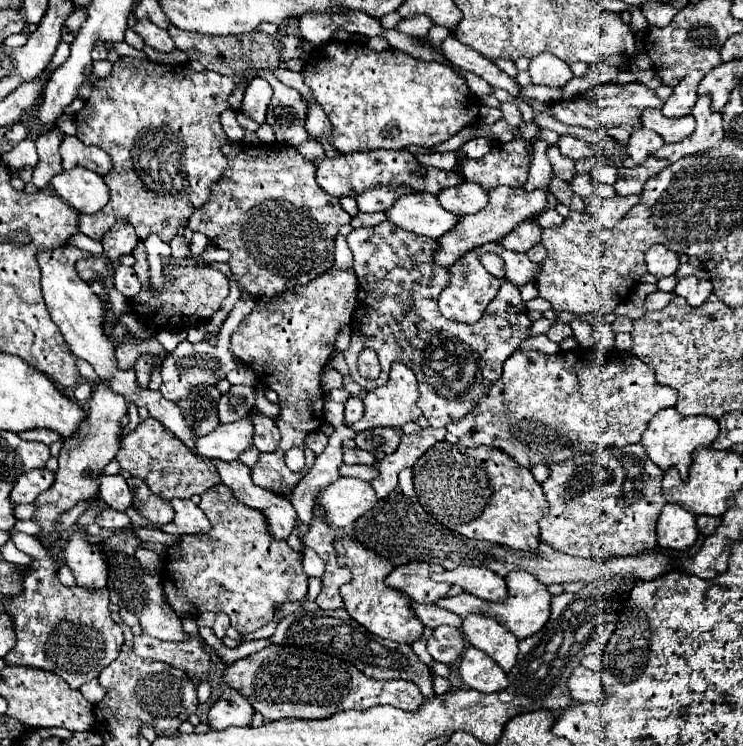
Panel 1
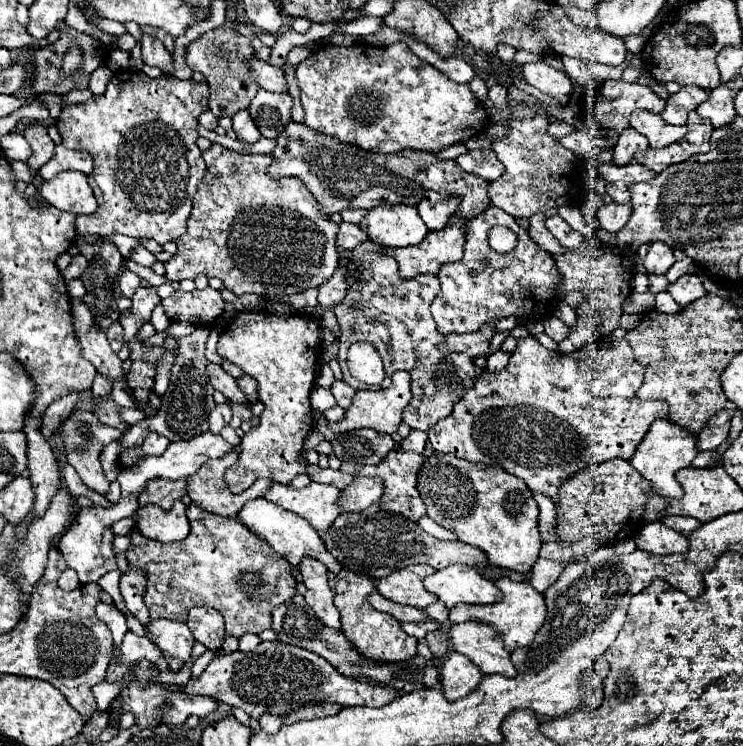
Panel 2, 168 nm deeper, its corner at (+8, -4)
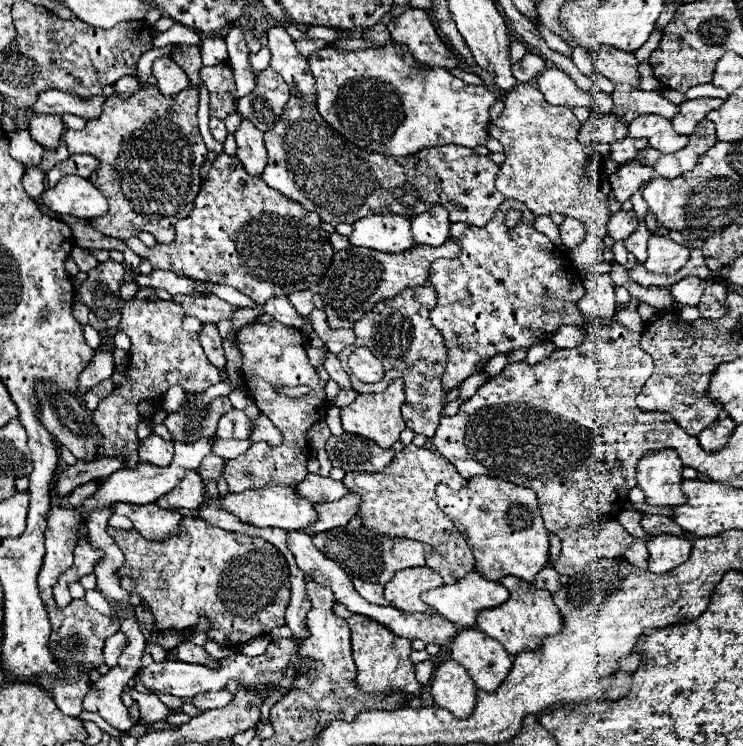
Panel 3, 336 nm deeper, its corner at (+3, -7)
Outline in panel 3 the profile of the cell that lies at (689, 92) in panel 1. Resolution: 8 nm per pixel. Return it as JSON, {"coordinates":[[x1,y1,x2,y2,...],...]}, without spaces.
{"coordinates":[[695,98,695,100,685,100,679,104,679,112,673,118,673,128,679,134,691,134,695,124,707,116,707,112,719,108,723,100,719,98]]}

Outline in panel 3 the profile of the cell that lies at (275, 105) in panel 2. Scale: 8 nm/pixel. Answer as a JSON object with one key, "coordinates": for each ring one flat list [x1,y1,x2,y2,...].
{"coordinates":[[267,68,259,72,259,84,255,92,239,98,237,110,243,118,251,120,255,128,267,132,279,122,287,100,289,88,285,80,279,74,275,74,273,68]]}

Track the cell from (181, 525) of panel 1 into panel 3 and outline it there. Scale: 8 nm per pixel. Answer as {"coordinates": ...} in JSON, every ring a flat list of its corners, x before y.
{"coordinates":[[117,504,113,508,117,514,131,518,133,528,147,540,169,540,179,534,181,514,177,510,165,510,157,504,137,506,137,504]]}

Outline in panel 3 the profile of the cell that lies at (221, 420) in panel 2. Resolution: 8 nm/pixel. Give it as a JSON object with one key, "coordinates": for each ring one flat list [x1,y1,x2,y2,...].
{"coordinates":[[231,410,227,414,223,414,219,418,217,424,217,432,215,438,239,438,239,440,247,440,251,434,251,422,249,418,241,412,241,410]]}

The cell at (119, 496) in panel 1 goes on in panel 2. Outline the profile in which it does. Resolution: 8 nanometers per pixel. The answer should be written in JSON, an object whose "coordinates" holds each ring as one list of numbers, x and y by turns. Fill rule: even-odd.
{"coordinates":[[74,410,68,415,66,421,62,421,62,425,58,429,58,435,60,435,62,443,64,443,64,453,66,453,68,463,78,471,78,475,84,481,84,485,88,485,90,489,94,489,98,493,106,493,108,487,110,487,110,483,108,483,108,479,102,473,100,455,104,445,117,440,122,435,120,430,100,425,100,421,93,412],[70,453,74,453,74,455,70,455]]}

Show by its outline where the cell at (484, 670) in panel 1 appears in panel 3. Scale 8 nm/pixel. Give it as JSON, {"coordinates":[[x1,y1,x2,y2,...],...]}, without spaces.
{"coordinates":[[455,660,443,662,431,680,431,694,437,706,447,708,459,718,467,718,475,706,477,686,469,672]]}

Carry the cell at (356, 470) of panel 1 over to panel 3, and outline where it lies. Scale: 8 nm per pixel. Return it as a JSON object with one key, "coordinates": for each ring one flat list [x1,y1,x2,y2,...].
{"coordinates":[[309,474,307,480,303,480,299,486,297,486,297,492,311,500,313,504,323,504,323,502,333,502,333,500,339,500,341,496,345,496,349,490,333,480,333,478,323,478,319,474]]}

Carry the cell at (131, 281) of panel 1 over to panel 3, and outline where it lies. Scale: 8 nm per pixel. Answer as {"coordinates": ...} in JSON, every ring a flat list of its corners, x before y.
{"coordinates":[[153,270,151,274,139,274,135,278,137,286,149,286,149,288,159,288,169,292,171,296,175,294,197,294,195,292,195,280,187,280,183,276,177,276,175,272,161,272,161,270]]}

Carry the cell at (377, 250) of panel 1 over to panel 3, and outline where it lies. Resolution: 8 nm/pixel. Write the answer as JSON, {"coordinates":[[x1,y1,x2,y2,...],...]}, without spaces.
{"coordinates":[[415,286,407,288,401,294,393,296,391,300,381,300,367,312,361,320,353,324,355,342,339,352,339,360,343,364,343,370,351,374,347,366,349,354,357,346,367,346,385,366,385,378,379,384,363,384,351,374,351,384,357,392,377,392,379,386,389,386,389,380,403,378,405,380,405,404,401,408,403,420,407,428,411,428,417,434,425,434,427,438,433,438,437,424,443,418,443,410,447,408,443,390,443,374,447,368,447,346,443,336,437,332,437,328,429,320,429,312,435,308,437,292,433,286]]}

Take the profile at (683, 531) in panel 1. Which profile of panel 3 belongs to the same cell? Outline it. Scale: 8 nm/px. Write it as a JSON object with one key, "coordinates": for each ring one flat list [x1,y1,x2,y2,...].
{"coordinates":[[673,534,653,536,647,542,647,550,649,550,647,570,655,574,665,574,669,570,675,570,689,558,691,548,693,544,687,538,679,538]]}

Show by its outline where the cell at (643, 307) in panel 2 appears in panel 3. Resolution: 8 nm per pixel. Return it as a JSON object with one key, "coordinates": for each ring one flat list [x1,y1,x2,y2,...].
{"coordinates":[[687,276,671,286,671,294,673,294,675,302,679,302,683,306,697,306,703,296,703,290,705,290,705,280,697,278,697,276]]}

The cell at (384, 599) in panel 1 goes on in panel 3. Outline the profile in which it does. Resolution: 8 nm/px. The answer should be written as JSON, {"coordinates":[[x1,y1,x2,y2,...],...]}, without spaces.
{"coordinates":[[335,602,335,614,345,618,351,630,351,646,353,646,353,660,357,664,357,684,365,692,391,692,403,690,405,694,419,694,421,684,415,678,415,664,411,662,409,654,413,652,411,640,395,636,383,624,363,616,363,614,349,614,347,608]]}

